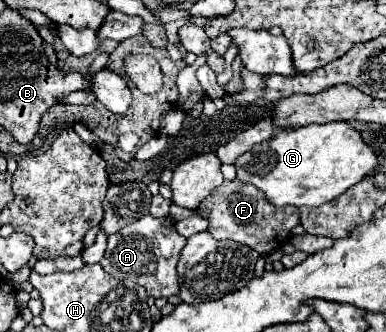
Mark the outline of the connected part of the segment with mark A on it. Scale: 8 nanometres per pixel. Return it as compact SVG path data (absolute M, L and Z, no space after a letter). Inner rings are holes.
M147 214L109 236L105 256L101 258L99 264L113 278L133 280L135 284L143 286L147 294L153 298L169 298L173 294L179 294L179 280L177 280L175 266L185 244L187 244L185 238L177 234L169 218L153 218Z

